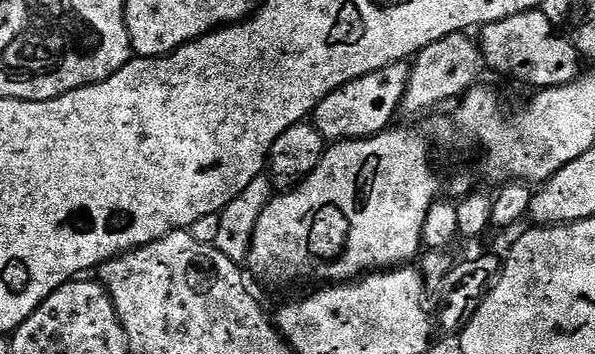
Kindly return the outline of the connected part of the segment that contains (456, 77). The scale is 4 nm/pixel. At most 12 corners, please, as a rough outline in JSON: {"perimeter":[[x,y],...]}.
{"perimeter":[[457,32],[412,60],[402,108],[410,118],[479,83],[477,43]]}

